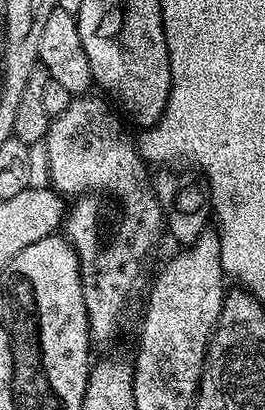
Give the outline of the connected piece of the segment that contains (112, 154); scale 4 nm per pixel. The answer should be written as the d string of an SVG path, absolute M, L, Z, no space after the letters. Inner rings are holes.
M71 97L68 108L50 119L44 141L48 152L50 186L63 196L71 194L78 198L74 203L69 203L64 219L64 237L78 257L88 324L93 341L98 343L110 342L117 336L126 305L133 300L134 294L140 293L142 289L143 293L147 289L146 265L150 262L150 253L153 252L158 237L164 234L164 206L158 203L158 198L150 187L146 159L138 153L132 138L122 134L123 119L110 111L109 101L101 102L98 98L90 97Z

